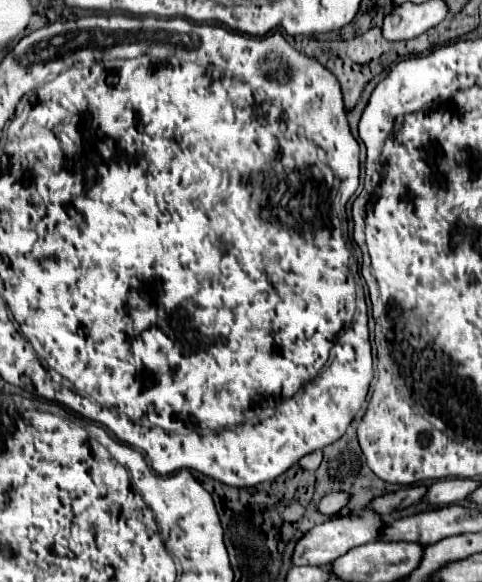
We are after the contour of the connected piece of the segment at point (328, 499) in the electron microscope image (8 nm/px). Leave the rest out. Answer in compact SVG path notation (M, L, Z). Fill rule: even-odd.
M333 491L323 497L323 501L319 503L319 509L321 509L321 513L337 515L343 507L347 507L349 501L351 501L351 495L347 495L347 491Z

